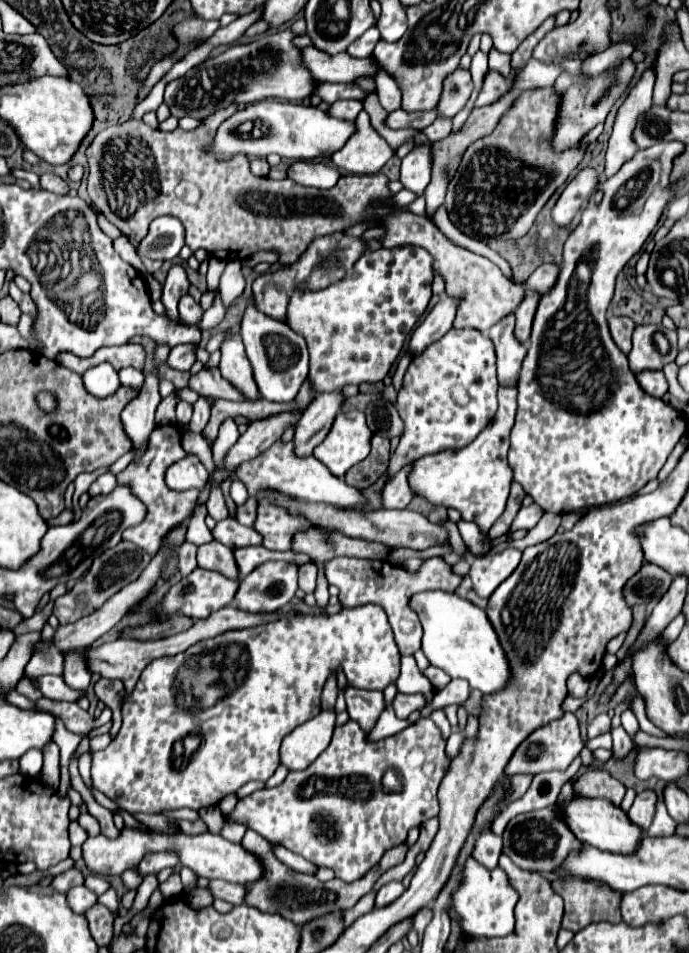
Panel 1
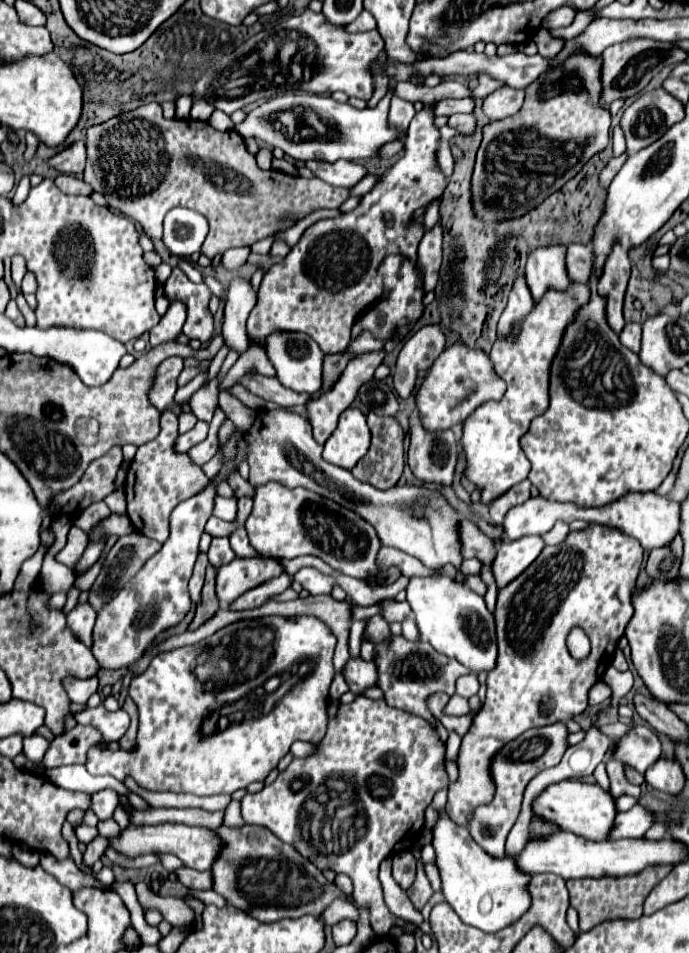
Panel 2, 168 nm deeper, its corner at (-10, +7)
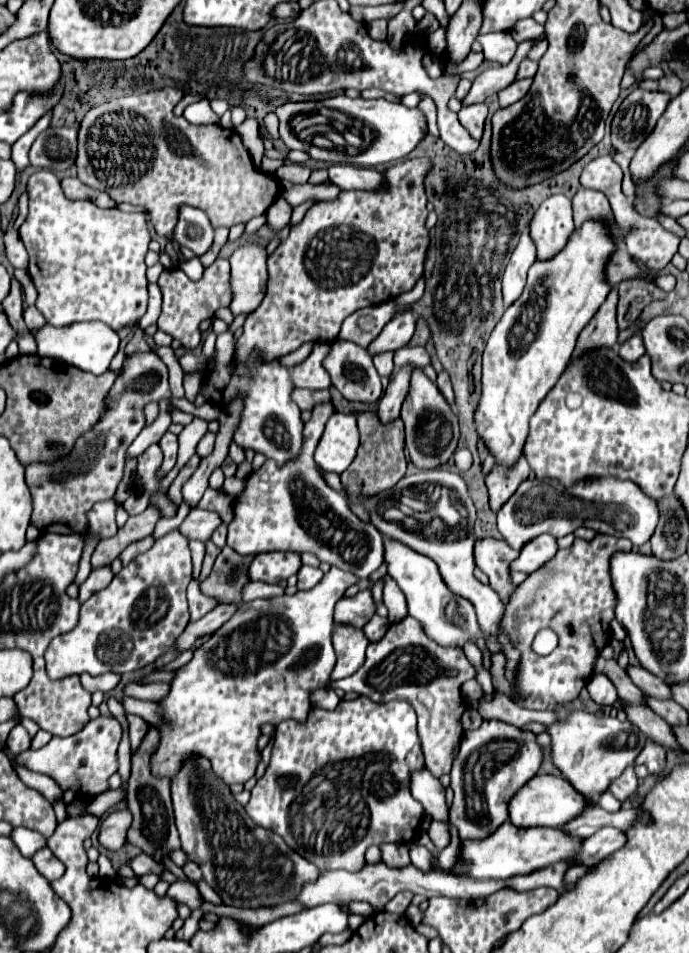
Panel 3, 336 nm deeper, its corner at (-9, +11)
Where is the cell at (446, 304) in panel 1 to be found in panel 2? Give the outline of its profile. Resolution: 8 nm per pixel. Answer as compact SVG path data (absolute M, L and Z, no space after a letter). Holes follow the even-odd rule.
M439 323L421 327L411 335L411 339L405 341L397 359L397 367L393 371L393 383L399 397L407 399L413 393L417 373L423 369L427 371L443 349L445 333Z

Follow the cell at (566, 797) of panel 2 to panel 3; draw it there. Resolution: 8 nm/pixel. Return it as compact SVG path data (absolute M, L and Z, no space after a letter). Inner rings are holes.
M534 775L524 789L520 789L508 803L508 817L514 825L520 827L558 827L564 821L570 821L572 817L576 817L576 813L582 813L586 809L584 799L580 797L580 793L576 793L572 789L572 785L568 785L568 781L564 783L562 777L556 775Z

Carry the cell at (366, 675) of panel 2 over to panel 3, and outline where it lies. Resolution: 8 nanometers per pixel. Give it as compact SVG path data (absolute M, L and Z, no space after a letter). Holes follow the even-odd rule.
M336 625L334 627L334 635L332 635L332 643L334 643L334 651L336 651L336 667L330 675L330 681L338 681L344 679L348 675L352 675L366 657L366 647L368 647L368 639L364 635L362 629L350 627L350 625Z

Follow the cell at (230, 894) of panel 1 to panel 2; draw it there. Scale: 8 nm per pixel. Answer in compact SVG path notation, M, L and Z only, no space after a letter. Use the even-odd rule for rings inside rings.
M181 867L177 871L177 875L179 875L179 881L185 887L189 887L189 889L197 889L197 891L213 889L213 875L211 875L211 871L193 871L193 869Z

